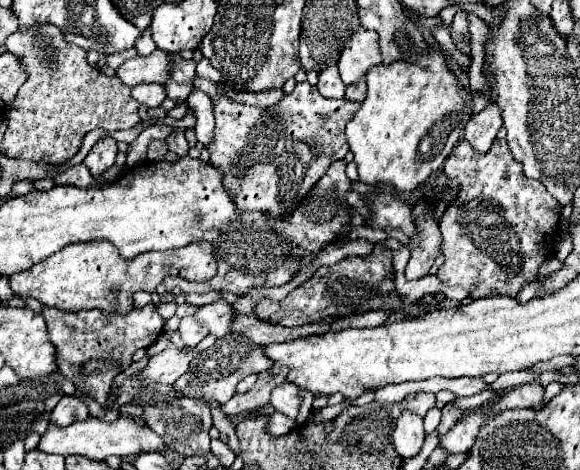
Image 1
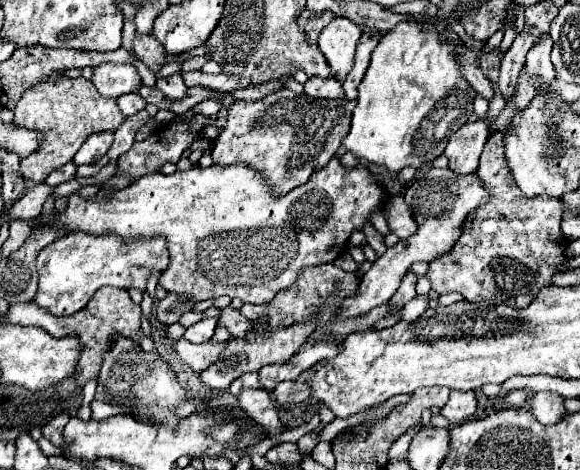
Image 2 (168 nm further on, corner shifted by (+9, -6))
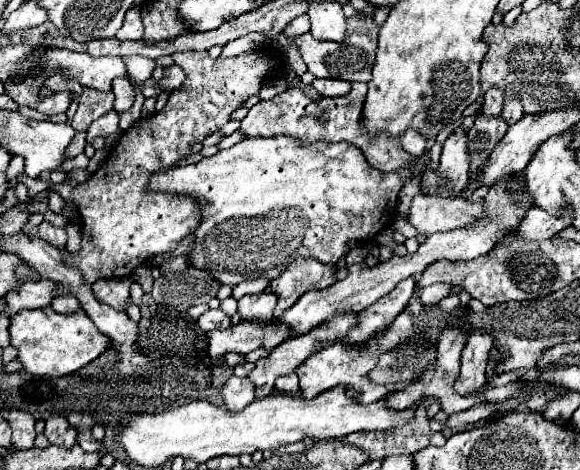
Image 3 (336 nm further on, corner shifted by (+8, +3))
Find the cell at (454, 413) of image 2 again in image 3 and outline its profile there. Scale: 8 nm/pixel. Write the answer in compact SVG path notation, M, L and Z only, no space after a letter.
M474 332L462 350L460 376L454 382L454 390L460 396L476 392L486 384L486 366L492 350L492 340L484 332Z

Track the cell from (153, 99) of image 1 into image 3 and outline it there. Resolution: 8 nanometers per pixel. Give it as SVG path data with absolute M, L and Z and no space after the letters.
M118 78L118 80L114 80L112 92L116 94L114 110L116 110L118 114L120 114L120 112L126 112L126 110L134 104L134 90L132 90L128 78Z

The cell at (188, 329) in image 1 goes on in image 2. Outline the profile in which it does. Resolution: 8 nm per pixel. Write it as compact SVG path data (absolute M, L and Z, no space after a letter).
M213 317L213 319L203 319L203 321L187 327L187 331L185 331L183 337L185 337L187 341L191 341L191 343L205 343L205 341L209 341L209 339L213 337L215 327L217 327L217 317Z

